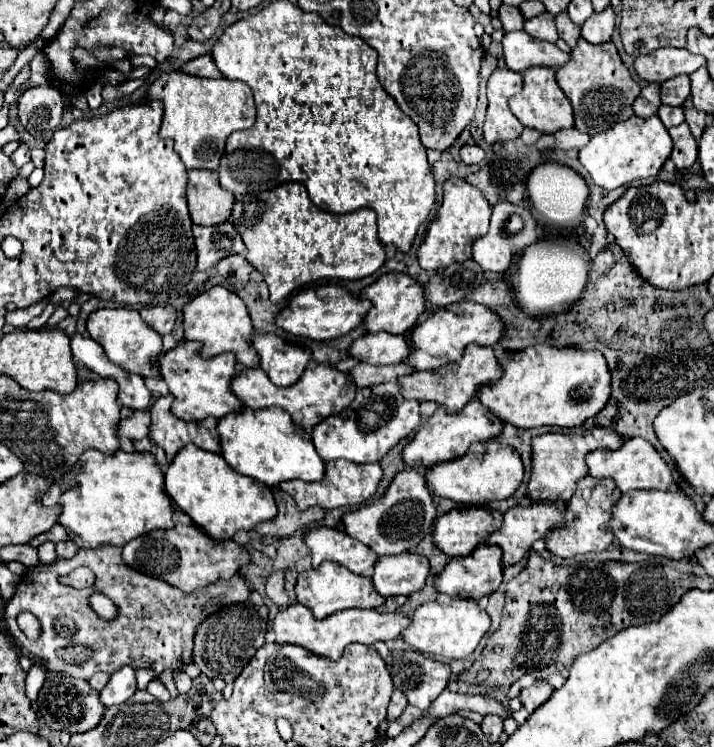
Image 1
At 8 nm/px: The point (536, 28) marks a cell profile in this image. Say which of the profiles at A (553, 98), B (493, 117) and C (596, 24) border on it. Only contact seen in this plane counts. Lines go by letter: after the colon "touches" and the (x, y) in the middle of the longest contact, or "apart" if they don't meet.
A: apart
B: apart
C: apart

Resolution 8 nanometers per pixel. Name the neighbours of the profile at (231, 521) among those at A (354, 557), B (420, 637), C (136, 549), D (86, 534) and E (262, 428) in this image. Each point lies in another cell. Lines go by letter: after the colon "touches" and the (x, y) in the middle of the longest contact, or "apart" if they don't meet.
A: apart
B: apart
C: touches (199, 527)
D: touches (165, 491)
E: touches (243, 474)

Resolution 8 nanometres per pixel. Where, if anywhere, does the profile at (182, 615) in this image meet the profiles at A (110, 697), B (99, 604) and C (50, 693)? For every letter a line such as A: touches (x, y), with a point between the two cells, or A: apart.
A: touches (122, 668)
B: touches (95, 612)
C: touches (68, 675)

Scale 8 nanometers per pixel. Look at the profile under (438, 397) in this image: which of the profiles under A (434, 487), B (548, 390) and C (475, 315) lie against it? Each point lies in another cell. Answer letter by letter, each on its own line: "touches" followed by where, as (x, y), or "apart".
A: apart
B: touches (492, 380)
C: touches (456, 360)

